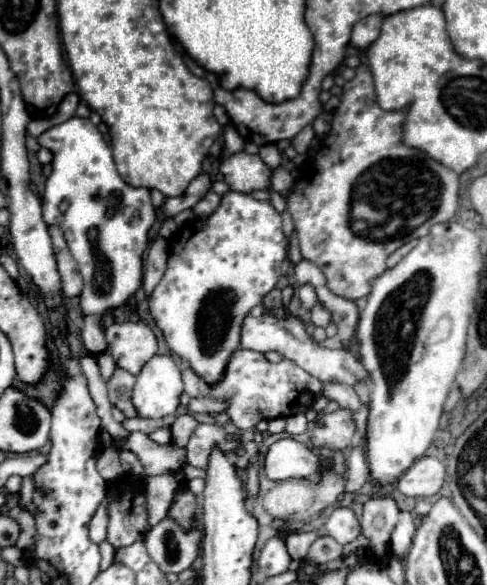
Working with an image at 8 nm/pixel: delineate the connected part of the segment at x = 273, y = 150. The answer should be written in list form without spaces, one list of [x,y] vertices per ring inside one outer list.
[[[263,145],[261,149],[259,149],[259,157],[271,167],[271,169],[275,169],[281,161],[283,161],[283,155],[281,155],[281,151],[277,149],[277,145]]]

